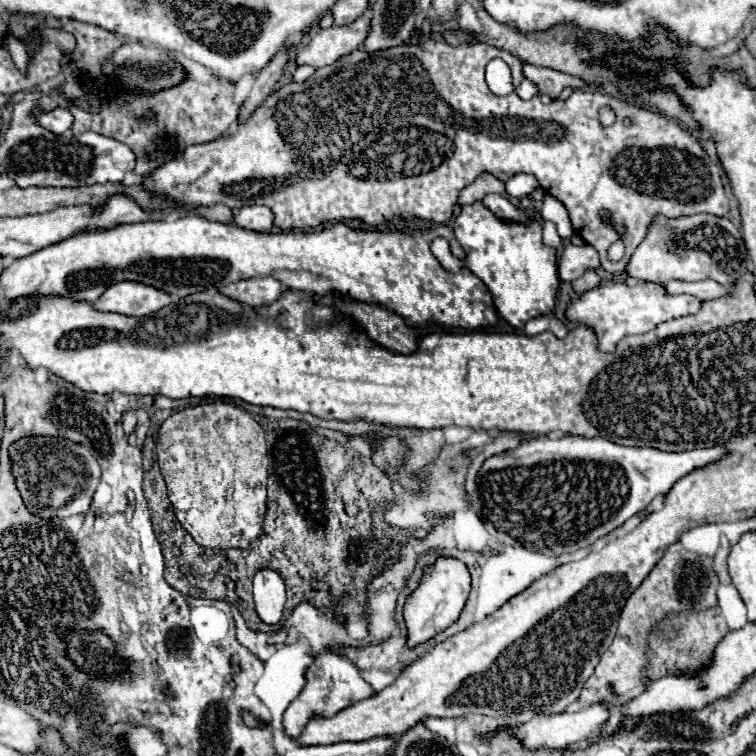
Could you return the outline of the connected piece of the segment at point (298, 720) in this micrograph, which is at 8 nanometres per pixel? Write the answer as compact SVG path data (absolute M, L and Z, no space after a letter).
M324 653L324 655L320 655L318 659L312 661L312 665L310 665L308 671L306 671L306 685L304 685L300 697L298 697L296 701L292 701L290 707L288 707L286 713L284 713L284 733L286 733L288 737L296 739L296 737L300 735L302 727L308 723L308 719L310 719L314 713L318 713L318 715L334 715L336 711L342 711L344 707L350 707L352 703L358 703L360 699L368 699L368 697L376 695L376 691L362 679L358 667L356 667L354 663L352 663L352 665L350 665L350 663L352 663L352 661L350 661L348 657L342 657L342 655L338 655L338 653Z

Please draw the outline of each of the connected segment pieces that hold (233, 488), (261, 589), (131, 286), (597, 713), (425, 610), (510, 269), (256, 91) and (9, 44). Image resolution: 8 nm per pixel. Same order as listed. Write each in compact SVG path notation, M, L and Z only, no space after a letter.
M221 399L176 411L160 427L156 453L176 519L198 545L206 549L244 551L260 537L266 513L266 481L270 454L264 429L250 413Z
M260 569L254 575L254 603L258 617L264 623L276 625L282 621L286 587L280 573L276 573L274 569Z
M122 281L108 287L108 291L94 303L94 307L98 311L108 311L108 313L146 317L156 313L160 307L166 307L168 303L170 303L168 293L162 293L142 283Z
M598 703L598 705L586 707L578 713L560 713L560 715L552 715L552 717L532 717L532 719L524 721L520 727L516 727L514 735L524 741L526 749L540 749L540 747L566 749L570 743L602 735L602 731L604 731L602 727L608 723L610 715L612 715L612 709L608 709L604 703Z
M438 557L434 567L424 569L424 577L418 589L408 597L404 605L404 619L408 625L408 645L418 645L446 629L454 623L464 609L466 597L470 593L470 573L468 567L452 557Z
M476 201L472 205L462 207L462 213L454 219L454 235L462 249L466 251L464 265L488 287L492 293L494 305L504 321L512 325L514 329L522 329L524 323L532 317L548 315L554 309L554 299L558 293L558 269L556 269L556 249L546 247L542 243L542 227L536 219L532 219L530 225L514 223L514 221L502 221L488 211L482 201Z
M286 45L284 49L280 49L280 51L272 57L272 61L268 63L268 67L264 67L264 69L260 71L260 75L258 75L258 79L256 79L256 83L254 83L248 99L246 99L246 103L244 103L242 109L240 109L240 119L238 119L238 123L244 123L244 121L252 115L252 111L256 111L256 107L260 107L260 103L264 103L264 99L272 93L274 85L278 83L278 79L280 79L282 73L284 73L284 67L286 67L288 59L290 59L290 47Z
M6 35L6 39L4 39L2 43L4 43L6 49L10 51L10 55L12 55L16 67L18 67L20 71L26 71L26 57L28 57L28 55L26 55L26 47L24 47L24 43L22 43L20 39L12 37L12 35Z

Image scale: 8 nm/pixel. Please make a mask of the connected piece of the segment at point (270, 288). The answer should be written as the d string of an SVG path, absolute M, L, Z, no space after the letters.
M256 277L256 279L230 283L222 287L220 293L230 299L236 299L242 305L260 307L260 305L274 303L282 295L282 285L274 277Z

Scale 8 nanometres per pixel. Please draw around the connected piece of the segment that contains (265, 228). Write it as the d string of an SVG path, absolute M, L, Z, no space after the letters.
M262 205L236 209L234 223L246 231L256 231L256 233L270 233L274 227L272 211L268 211L268 207L262 207Z

